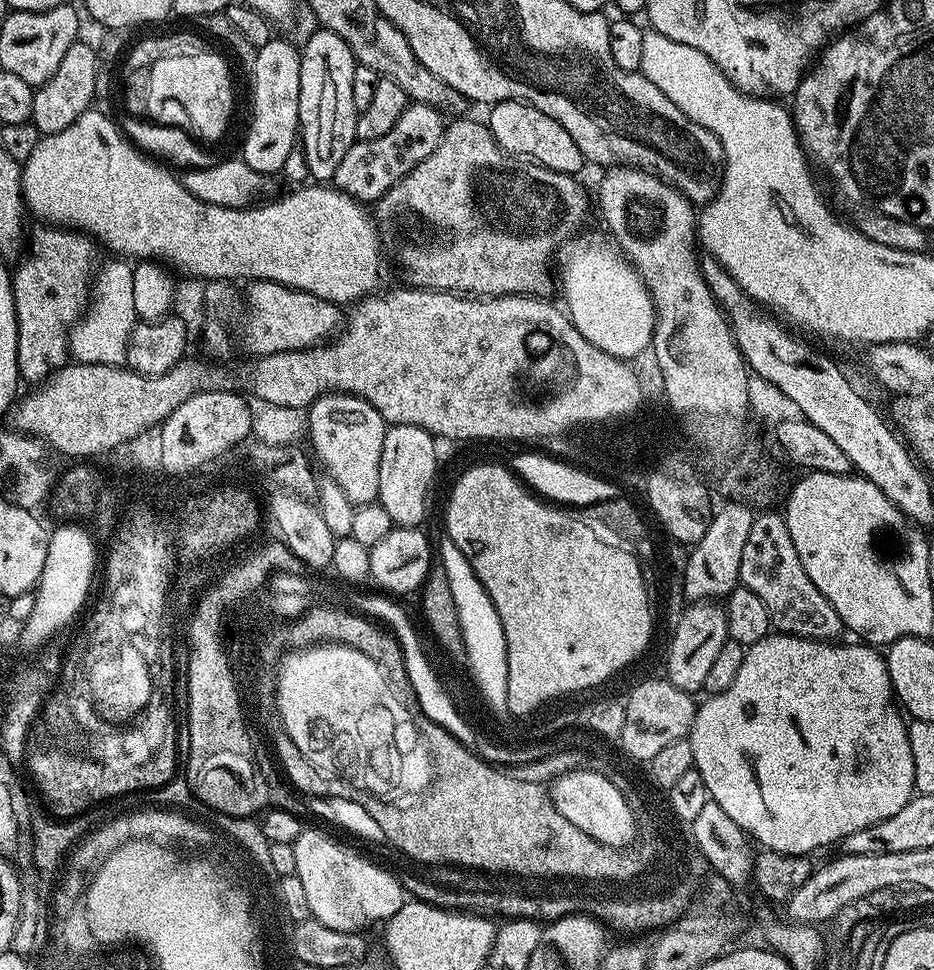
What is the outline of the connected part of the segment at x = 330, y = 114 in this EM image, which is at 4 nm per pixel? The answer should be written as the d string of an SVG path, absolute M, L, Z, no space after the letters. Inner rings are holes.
M320 28L319 30L313 32L311 36L307 37L307 39L303 41L302 47L300 48L300 89L298 90L298 118L300 119L300 131L298 133L298 144L301 149L304 147L304 164L305 165L303 164L303 167L306 169L306 172L307 172L306 167L308 167L308 172L310 175L312 175L311 179L313 181L316 181L316 182L331 181L332 175L334 174L334 170L338 170L338 162L342 162L342 158L344 157L344 155L346 155L346 150L350 150L350 146L356 143L357 141L356 117L358 113L356 111L356 107L354 106L354 93L353 93L353 87L352 87L352 83L354 82L354 70L356 69L356 65L357 65L357 62L356 62L356 59L354 58L354 54L350 50L350 46L346 46L346 42L342 42L342 38L338 38L338 34L334 34L333 32L331 32L330 30L326 30L325 28Z

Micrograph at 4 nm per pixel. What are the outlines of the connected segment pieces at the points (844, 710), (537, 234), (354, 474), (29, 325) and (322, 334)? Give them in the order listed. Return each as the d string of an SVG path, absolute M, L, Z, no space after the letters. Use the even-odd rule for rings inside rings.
M769 634L766 638L762 638L762 642L747 645L744 657L742 658L742 667L738 669L738 674L734 677L734 682L730 682L730 686L726 686L726 690L721 692L713 692L707 697L705 704L701 703L696 710L696 717L692 723L690 739L692 741L692 762L694 769L702 776L705 782L706 790L710 800L717 803L718 806L726 812L727 817L731 821L736 822L742 831L751 838L761 849L770 852L781 852L787 856L807 857L808 852L816 852L819 848L824 848L827 844L835 842L843 842L850 834L854 834L854 830L862 830L866 826L874 826L874 822L882 822L886 818L894 818L894 814L898 814L898 810L902 810L902 806L906 806L906 802L910 802L914 795L916 783L914 782L914 754L910 754L910 742L908 741L908 724L902 715L901 709L898 707L897 701L894 699L892 683L890 682L890 674L888 667L881 655L875 647L869 646L863 642L852 642L856 644L840 644L841 642L829 642L827 640L807 640L801 636L786 636L783 634Z
M456 118L444 129L444 136L434 146L434 154L426 158L426 162L420 162L410 174L406 174L397 184L390 186L386 194L382 194L380 200L374 204L374 219L376 227L382 237L383 243L392 247L392 252L400 256L400 272L404 275L403 283L409 288L433 288L439 292L459 292L473 296L538 296L551 297L554 292L554 272L548 269L548 263L553 263L554 257L561 248L572 240L581 231L580 223L588 212L588 196L584 188L579 184L575 175L567 172L555 172L546 166L525 160L518 156L511 156L492 136L487 123L476 120L464 120L468 118Z
M325 392L309 404L306 411L307 423L316 424L316 433L312 436L315 459L328 467L325 468L327 475L340 483L354 506L373 503L378 497L378 470L386 431L382 414L378 414L370 402L351 396L349 392Z
M43 222L35 226L37 228L33 232L31 229L27 233L26 251L15 261L10 272L18 322L18 370L21 381L28 386L43 384L52 373L69 363L68 333L88 307L90 289L101 259L101 249L91 236L70 228L49 226Z
M254 280L247 285L248 293L242 300L248 303L248 313L244 316L244 344L259 358L293 352L303 348L315 348L325 343L341 331L346 319L341 305L306 294L297 288L287 288L278 282Z

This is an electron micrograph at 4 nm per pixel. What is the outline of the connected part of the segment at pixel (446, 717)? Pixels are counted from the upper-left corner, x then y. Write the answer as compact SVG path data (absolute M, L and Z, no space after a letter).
M364 590L353 591L356 593L352 596L351 611L373 622L379 622L396 637L396 641L400 643L400 649L402 650L402 662L406 662L406 675L410 680L410 686L413 687L413 694L416 695L418 706L421 707L426 718L433 720L438 726L444 727L454 739L462 744L468 739L472 740L468 728L464 728L463 724L460 724L459 716L452 712L452 706L447 700L449 689L440 681L439 674L432 669L432 664L428 661L423 646L420 645L420 636L416 633L411 618L392 601L395 599L391 595L381 594L376 590L371 590L372 592L360 591Z

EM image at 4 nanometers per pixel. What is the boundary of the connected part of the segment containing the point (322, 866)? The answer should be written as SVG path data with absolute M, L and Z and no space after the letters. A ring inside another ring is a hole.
M305 827L292 843L295 879L306 890L311 919L332 930L363 933L371 924L387 922L406 903L404 885L372 860L359 856L352 848L339 844L316 828Z

